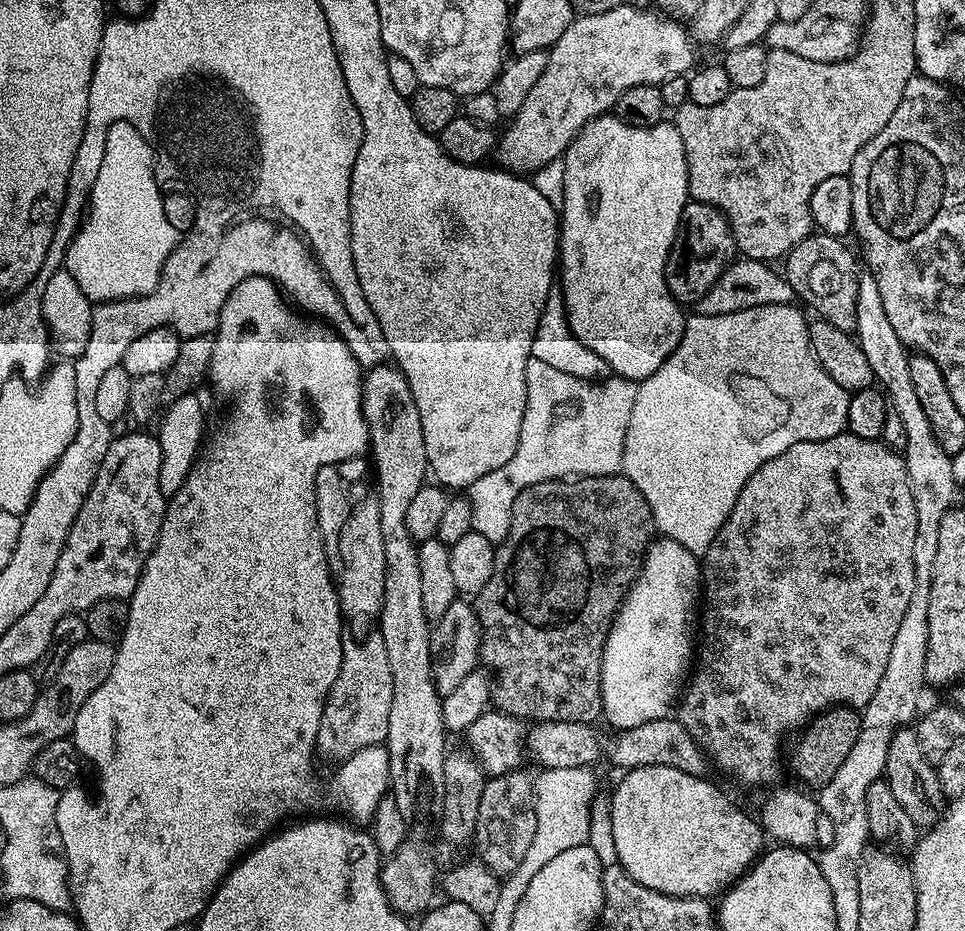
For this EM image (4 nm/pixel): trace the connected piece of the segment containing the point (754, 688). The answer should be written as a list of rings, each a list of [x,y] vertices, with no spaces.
[[[845,430],[838,433],[834,438],[798,442],[794,446],[790,446],[790,450],[778,454],[778,458],[770,458],[765,464],[758,466],[758,470],[754,470],[754,474],[750,474],[746,486],[742,486],[742,494],[738,494],[738,502],[734,502],[734,510],[730,510],[726,522],[718,530],[714,542],[710,542],[708,551],[702,557],[702,624],[704,620],[704,641],[701,644],[699,641],[698,659],[694,664],[694,675],[691,677],[690,683],[687,685],[686,691],[678,704],[678,712],[680,708],[680,713],[678,713],[680,723],[684,724],[688,733],[700,743],[709,761],[715,767],[717,764],[726,775],[733,776],[734,779],[741,780],[744,784],[775,785],[779,781],[776,779],[780,776],[780,743],[783,742],[784,735],[787,732],[799,733],[812,717],[819,716],[821,712],[826,712],[830,708],[847,706],[860,710],[870,702],[870,698],[874,696],[874,690],[878,687],[878,682],[882,679],[882,674],[886,671],[886,662],[890,662],[890,649],[894,642],[898,625],[902,622],[902,617],[906,615],[906,606],[910,606],[910,598],[914,594],[914,533],[917,530],[918,518],[914,518],[914,497],[910,494],[910,478],[906,474],[903,455],[880,440],[858,438]]]

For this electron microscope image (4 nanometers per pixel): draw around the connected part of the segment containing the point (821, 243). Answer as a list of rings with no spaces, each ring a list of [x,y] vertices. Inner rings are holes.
[[[813,234],[794,246],[783,261],[783,275],[788,277],[793,293],[800,296],[816,311],[821,320],[828,320],[838,329],[849,333],[856,331],[858,318],[858,282],[861,269],[856,268],[858,256],[844,245],[843,239]]]

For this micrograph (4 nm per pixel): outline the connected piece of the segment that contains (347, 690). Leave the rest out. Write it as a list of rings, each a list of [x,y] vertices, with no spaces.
[[[368,634],[363,638],[349,639],[344,645],[340,673],[324,703],[315,751],[332,760],[348,760],[363,748],[372,748],[375,744],[383,745],[387,741],[390,726],[390,698],[394,698],[394,677],[390,674],[390,658],[386,658],[386,646],[380,635]]]

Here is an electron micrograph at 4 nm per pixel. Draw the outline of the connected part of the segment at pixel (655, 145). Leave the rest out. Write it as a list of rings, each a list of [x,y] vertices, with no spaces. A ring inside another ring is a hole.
[[[605,114],[603,116],[597,116],[596,119],[591,120],[590,123],[572,139],[570,146],[566,151],[564,151],[562,159],[564,162],[564,202],[562,205],[562,215],[560,216],[560,250],[558,253],[558,264],[562,269],[562,276],[564,272],[564,288],[562,287],[562,295],[564,298],[564,305],[566,306],[566,312],[568,314],[568,325],[574,336],[578,338],[578,342],[582,342],[582,344],[587,348],[594,350],[594,354],[598,354],[598,358],[606,358],[606,362],[612,368],[615,375],[625,376],[627,380],[634,380],[637,382],[645,380],[646,378],[650,378],[650,374],[654,374],[654,370],[658,370],[658,366],[662,366],[662,362],[666,362],[666,358],[670,358],[670,354],[674,354],[674,350],[678,346],[678,342],[684,333],[684,322],[686,319],[685,309],[672,297],[672,294],[668,289],[668,283],[664,277],[664,271],[668,265],[668,256],[672,252],[673,244],[677,243],[678,240],[678,233],[681,225],[680,219],[684,213],[684,207],[690,202],[688,194],[686,150],[682,150],[682,138],[678,134],[675,123],[672,122],[665,122],[658,126],[650,126],[649,128],[639,128],[638,126],[630,126],[626,122],[622,122],[615,116],[615,114]]]

